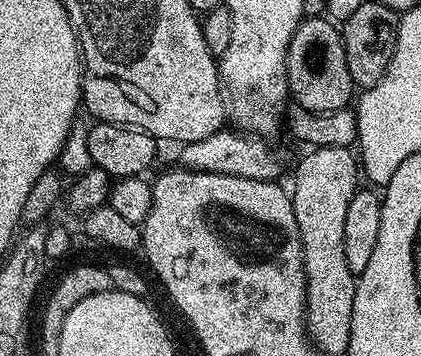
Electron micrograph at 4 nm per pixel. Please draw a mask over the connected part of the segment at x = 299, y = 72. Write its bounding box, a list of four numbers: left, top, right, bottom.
[286,17,356,115]

